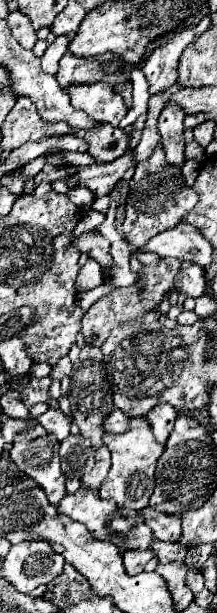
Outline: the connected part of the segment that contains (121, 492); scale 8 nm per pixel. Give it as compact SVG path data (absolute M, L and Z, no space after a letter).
M131 418L129 430L123 434L105 434L103 444L111 452L111 470L101 484L99 496L103 500L115 500L117 508L129 508L129 510L141 510L149 506L149 498L153 494L153 472L157 458L163 454L163 446L157 444L151 426L145 418Z

